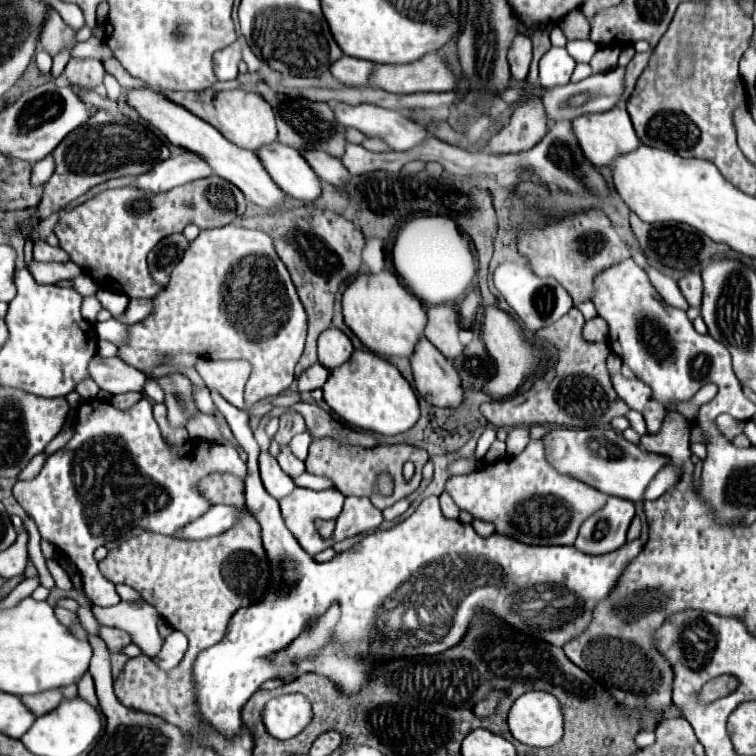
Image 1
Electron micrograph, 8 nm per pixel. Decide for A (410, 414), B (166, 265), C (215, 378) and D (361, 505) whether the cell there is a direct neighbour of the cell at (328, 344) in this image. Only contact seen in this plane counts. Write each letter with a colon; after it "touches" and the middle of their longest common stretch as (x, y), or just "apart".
A: touches (344, 362)
B: apart
C: apart
D: apart

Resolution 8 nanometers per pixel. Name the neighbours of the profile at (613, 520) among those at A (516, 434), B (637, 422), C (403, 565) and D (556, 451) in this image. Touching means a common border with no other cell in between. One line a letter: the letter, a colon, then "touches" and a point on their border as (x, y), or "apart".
A: apart
B: apart
C: touches (598, 554)
D: touches (621, 498)

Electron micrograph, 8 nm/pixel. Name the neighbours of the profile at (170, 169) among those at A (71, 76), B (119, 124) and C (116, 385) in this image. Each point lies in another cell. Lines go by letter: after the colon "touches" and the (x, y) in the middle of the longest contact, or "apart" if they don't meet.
A: apart
B: touches (152, 168)
C: apart

